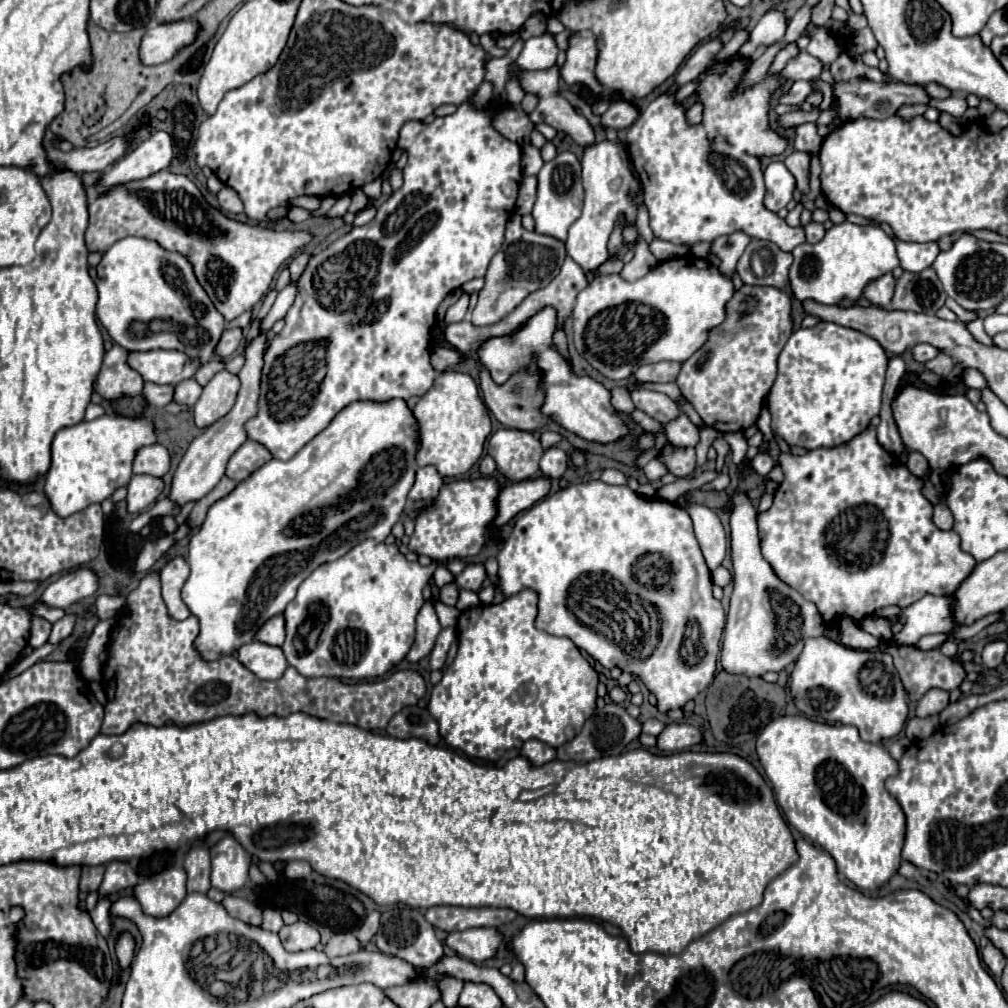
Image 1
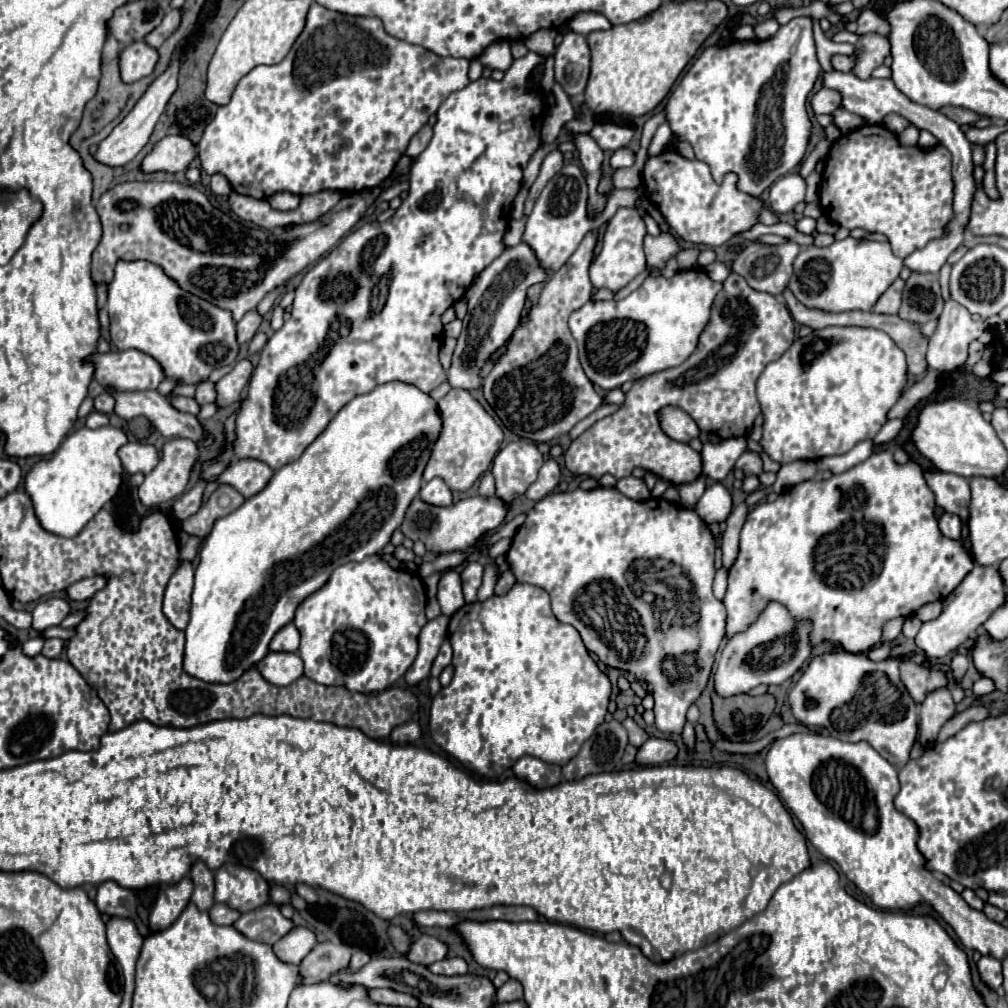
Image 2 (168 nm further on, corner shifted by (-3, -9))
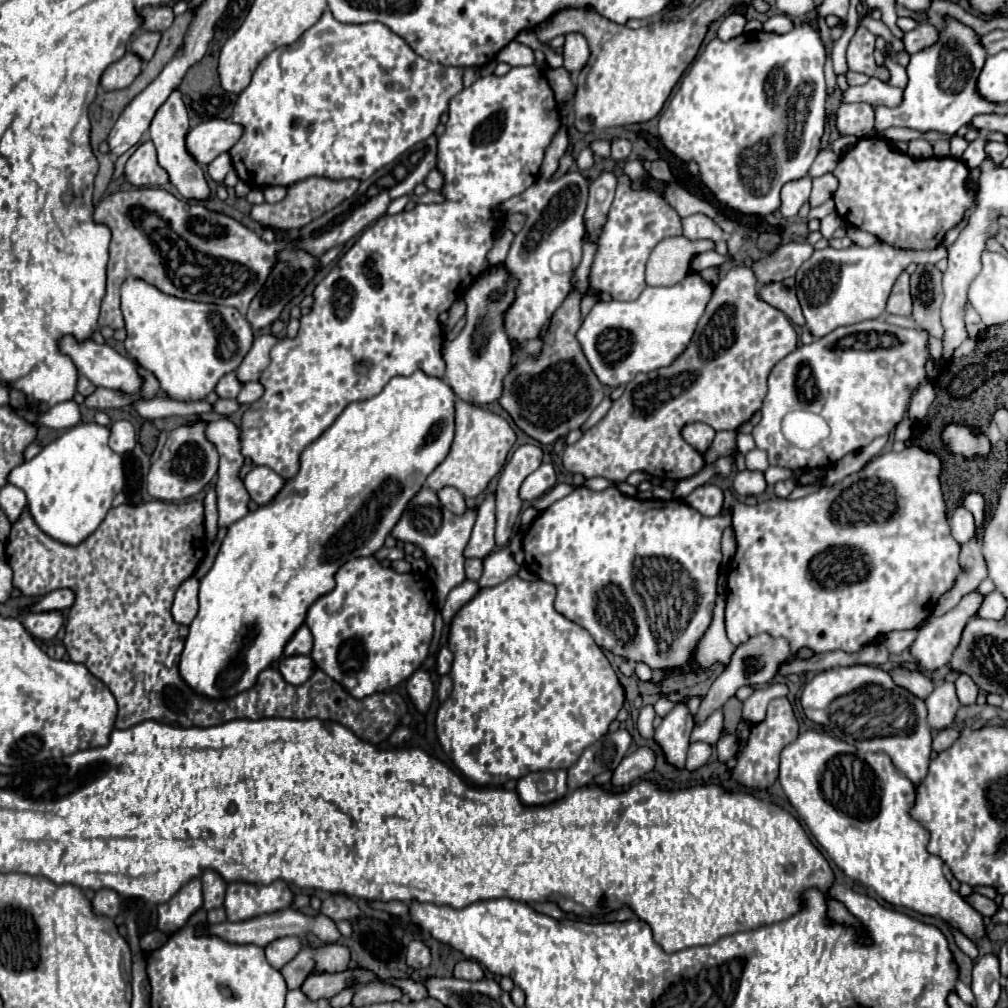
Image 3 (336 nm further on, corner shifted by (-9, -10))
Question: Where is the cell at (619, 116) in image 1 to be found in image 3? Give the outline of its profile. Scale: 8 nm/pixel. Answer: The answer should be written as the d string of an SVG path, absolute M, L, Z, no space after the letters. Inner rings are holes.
M614 138L612 140L612 160L624 162L630 156L630 150L632 150L630 140L626 140L626 138Z

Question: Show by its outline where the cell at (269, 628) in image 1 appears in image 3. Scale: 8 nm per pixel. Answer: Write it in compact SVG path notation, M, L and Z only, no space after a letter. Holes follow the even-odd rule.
M302 624L294 636L288 640L284 648L284 656L294 656L294 654L310 654L312 650L312 634L306 624Z

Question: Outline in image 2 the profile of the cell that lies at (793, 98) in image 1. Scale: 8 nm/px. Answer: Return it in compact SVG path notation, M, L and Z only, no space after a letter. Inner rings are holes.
M822 87L814 97L812 97L812 109L816 115L822 113L832 113L834 109L838 109L842 105L842 93L834 91L834 89L826 89Z

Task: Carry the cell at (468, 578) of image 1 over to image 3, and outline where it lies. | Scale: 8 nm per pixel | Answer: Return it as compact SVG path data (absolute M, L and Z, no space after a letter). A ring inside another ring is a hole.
M478 558L466 560L466 578L478 582L480 576L482 576L482 560L478 560Z

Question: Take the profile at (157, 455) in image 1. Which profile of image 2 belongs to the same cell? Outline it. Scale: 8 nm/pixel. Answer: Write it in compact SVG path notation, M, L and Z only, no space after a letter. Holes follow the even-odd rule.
M128 441L118 449L118 457L128 473L150 473L156 467L158 453L152 445Z

